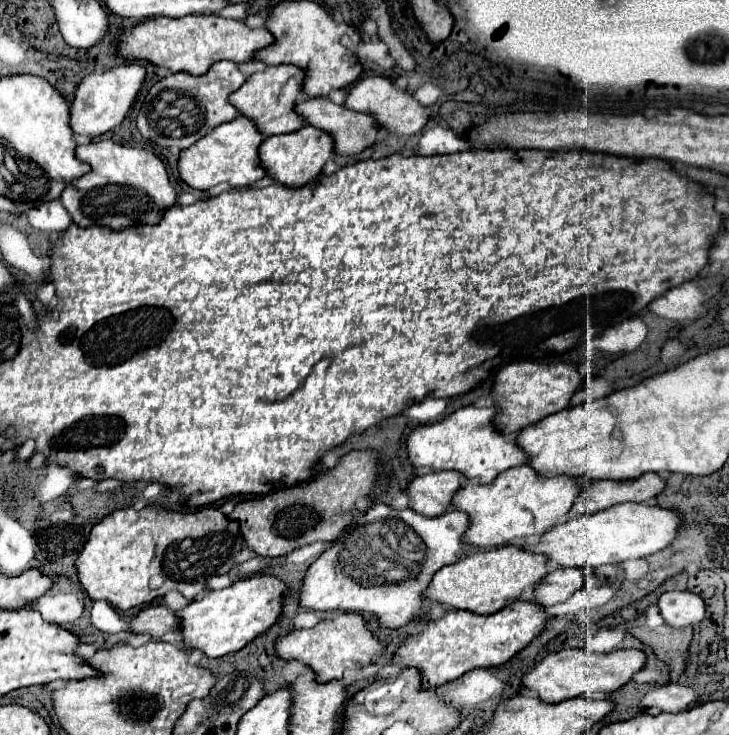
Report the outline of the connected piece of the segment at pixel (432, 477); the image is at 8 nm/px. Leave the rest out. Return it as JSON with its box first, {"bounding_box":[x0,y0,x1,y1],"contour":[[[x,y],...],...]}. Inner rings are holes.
{"bounding_box":[408,472,464,516],"contour":[[[430,472],[416,476],[408,482],[408,508],[422,516],[440,516],[448,510],[454,492],[462,486],[464,478],[454,472]]]}

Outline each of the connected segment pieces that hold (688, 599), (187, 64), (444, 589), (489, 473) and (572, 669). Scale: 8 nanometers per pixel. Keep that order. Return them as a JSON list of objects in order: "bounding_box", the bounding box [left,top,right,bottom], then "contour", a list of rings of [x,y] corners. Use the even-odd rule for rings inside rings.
[{"bounding_box":[658,592,704,628],"contour":[[[664,592],[658,600],[658,608],[666,624],[674,628],[694,626],[704,618],[704,600],[694,592]]]},{"bounding_box":[116,16,272,76],"contour":[[[182,16],[182,18],[148,18],[134,26],[130,34],[116,38],[116,52],[124,60],[146,60],[154,66],[164,66],[172,72],[188,72],[202,76],[220,60],[250,62],[252,56],[270,46],[272,34],[266,28],[248,28],[242,20],[220,16]]]},{"bounding_box":[426,546,546,614],"contour":[[[500,546],[486,552],[476,552],[466,558],[460,558],[454,564],[440,568],[430,586],[426,588],[426,598],[432,602],[448,604],[458,610],[468,610],[472,614],[492,614],[514,600],[518,600],[538,578],[546,576],[546,556],[526,552],[518,546]]]},{"bounding_box":[406,406,526,484],"contour":[[[466,406],[440,422],[424,424],[414,428],[406,438],[406,454],[408,462],[414,468],[432,468],[432,470],[456,470],[466,480],[474,480],[480,484],[492,482],[502,470],[512,466],[522,466],[526,462],[526,454],[516,446],[512,436],[504,436],[494,430],[492,418],[496,408],[474,408]]]},{"bounding_box":[522,648,646,704],"contour":[[[568,648],[568,650],[558,650],[550,652],[544,656],[530,672],[522,676],[524,688],[536,692],[536,696],[542,702],[556,704],[568,698],[576,696],[586,696],[592,692],[602,692],[610,694],[630,682],[630,678],[644,666],[646,656],[640,650],[614,650],[608,654],[594,654],[584,648]]]}]

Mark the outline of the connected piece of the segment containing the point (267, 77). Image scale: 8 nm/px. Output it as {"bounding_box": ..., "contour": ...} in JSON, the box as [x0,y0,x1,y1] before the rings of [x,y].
{"bounding_box":[228,64,304,136],"contour":[[[292,64],[266,66],[266,70],[254,72],[234,94],[230,94],[228,102],[242,116],[252,120],[254,126],[258,126],[258,132],[262,136],[294,132],[294,130],[304,126],[302,116],[298,116],[294,112],[294,104],[302,96],[302,78],[304,78],[304,72],[298,66],[292,66]]]}

